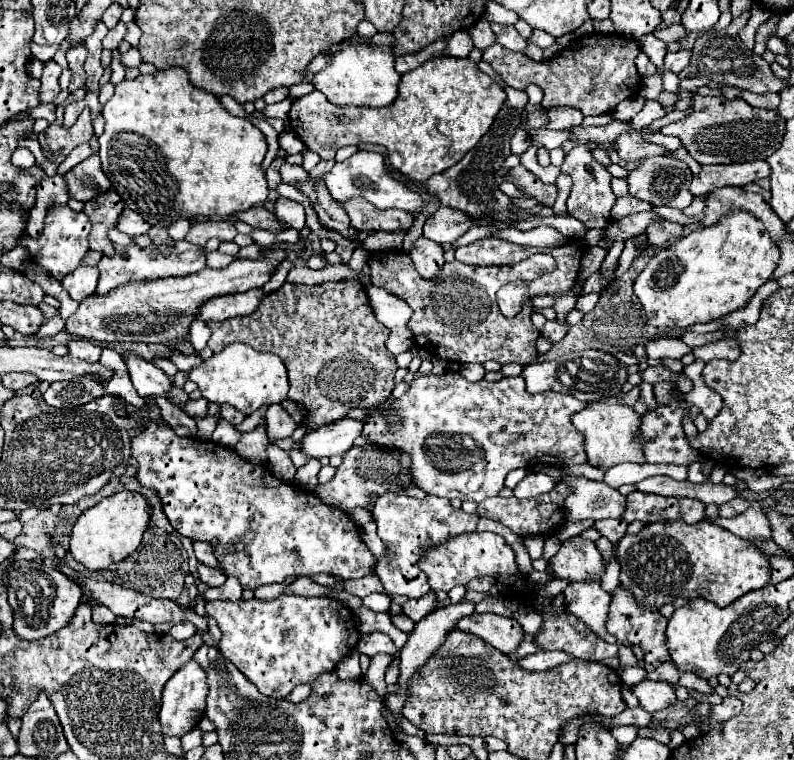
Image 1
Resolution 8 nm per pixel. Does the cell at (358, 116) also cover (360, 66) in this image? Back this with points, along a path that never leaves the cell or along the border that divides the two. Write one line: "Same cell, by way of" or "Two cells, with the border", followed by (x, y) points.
Two cells, with the border (316, 90), (324, 93), (328, 101), (334, 105), (382, 108), (391, 105), (396, 100), (402, 74)

